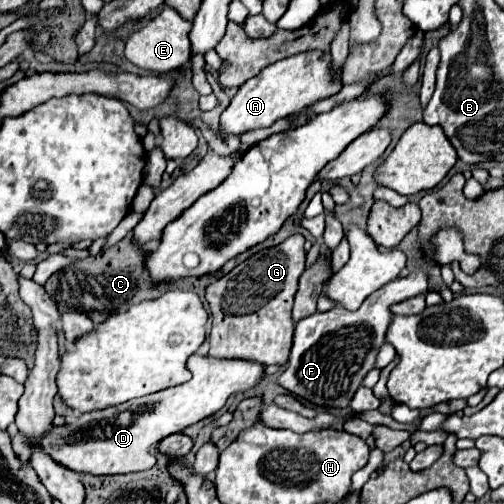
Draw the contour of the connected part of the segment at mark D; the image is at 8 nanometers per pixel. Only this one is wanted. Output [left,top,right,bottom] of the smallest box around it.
[13,353,263,475]

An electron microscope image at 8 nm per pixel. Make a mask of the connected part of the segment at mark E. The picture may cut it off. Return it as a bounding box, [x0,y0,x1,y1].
[125,7,191,73]

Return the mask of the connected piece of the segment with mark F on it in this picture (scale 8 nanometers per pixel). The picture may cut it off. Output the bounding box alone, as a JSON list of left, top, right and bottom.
[277,265,429,409]

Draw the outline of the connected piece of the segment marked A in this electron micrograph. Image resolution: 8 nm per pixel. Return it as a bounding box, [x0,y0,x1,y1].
[221,51,343,135]

